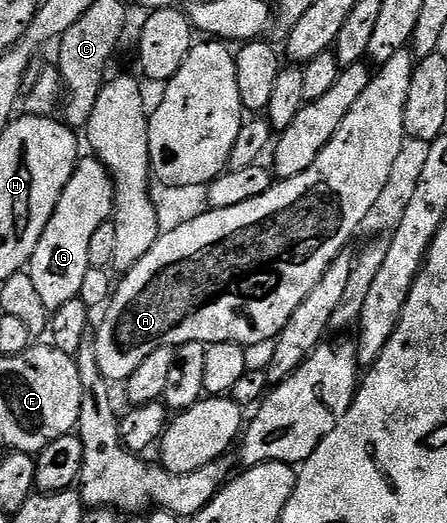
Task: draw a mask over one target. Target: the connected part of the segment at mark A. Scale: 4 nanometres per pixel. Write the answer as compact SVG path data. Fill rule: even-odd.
M407 49L398 51L389 62L383 63L373 73L366 92L362 92L362 96L358 96L358 104L354 104L354 108L350 108L346 120L342 120L338 132L334 132L330 144L326 144L326 148L322 148L318 160L314 160L314 164L310 164L310 168L306 168L306 172L293 178L281 178L273 181L272 187L266 192L262 192L262 196L254 196L254 200L242 200L242 204L234 204L234 208L218 208L217 210L209 208L196 220L182 224L174 231L161 233L154 248L150 248L150 252L146 252L146 256L142 256L142 260L138 260L128 269L121 277L124 278L121 282L119 279L118 285L103 311L104 319L101 320L100 327L95 327L98 368L102 368L102 376L108 379L109 383L123 383L136 371L138 364L142 364L142 360L146 360L146 356L150 356L150 352L163 346L178 348L187 342L205 344L237 342L240 346L245 347L250 344L262 344L262 340L275 340L278 337L286 320L290 320L290 316L294 316L294 308L298 308L298 304L302 304L302 300L306 300L306 296L310 296L310 292L314 292L314 284L318 284L318 280L322 280L326 268L330 268L330 264L339 256L341 250L349 245L348 241L355 236L356 229L367 220L368 213L375 208L376 201L383 196L384 189L387 188L388 181L391 180L392 173L396 170L396 161L399 160L400 153L404 150L404 142L406 143L404 117L406 116L406 102L410 96L413 69L414 58Z

